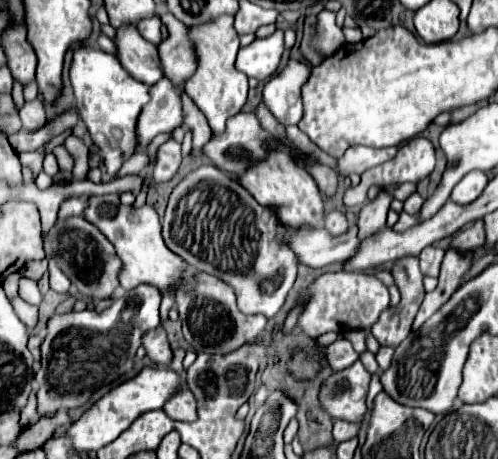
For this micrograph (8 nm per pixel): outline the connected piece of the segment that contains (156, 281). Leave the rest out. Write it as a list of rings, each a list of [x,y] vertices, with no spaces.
[[[118,195],[112,197],[90,197],[90,207],[86,209],[84,217],[94,223],[116,247],[118,257],[124,263],[124,269],[120,273],[120,285],[124,291],[130,291],[142,283],[158,287],[160,293],[170,293],[176,297],[178,291],[190,293],[196,287],[196,275],[198,271],[192,269],[182,257],[172,253],[160,233],[160,219],[158,213],[150,207],[144,205],[140,209],[124,207],[120,205]]]

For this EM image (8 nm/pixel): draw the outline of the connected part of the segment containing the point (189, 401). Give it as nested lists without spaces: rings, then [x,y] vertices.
[[[180,389],[166,405],[164,405],[164,411],[172,417],[172,419],[178,419],[178,421],[194,421],[198,419],[198,403],[196,403],[196,397],[190,393],[190,389]]]

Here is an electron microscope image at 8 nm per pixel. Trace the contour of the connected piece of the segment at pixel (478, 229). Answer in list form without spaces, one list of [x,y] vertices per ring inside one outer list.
[[[478,219],[474,225],[458,231],[452,239],[452,247],[458,251],[472,251],[474,247],[478,247],[482,243],[482,225],[482,219]]]

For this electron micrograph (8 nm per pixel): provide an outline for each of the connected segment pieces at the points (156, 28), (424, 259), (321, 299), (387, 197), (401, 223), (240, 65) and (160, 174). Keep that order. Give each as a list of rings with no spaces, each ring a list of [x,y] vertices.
[[[152,17],[152,19],[142,19],[142,21],[138,23],[138,31],[140,31],[140,35],[142,35],[146,41],[154,43],[154,45],[158,45],[158,43],[162,41],[160,27],[162,27],[162,21],[160,21],[158,17]]]
[[[426,247],[420,255],[420,271],[422,275],[428,275],[428,277],[438,277],[438,271],[440,271],[440,265],[442,265],[442,259],[444,259],[444,251],[438,249],[438,247]]]
[[[344,271],[324,273],[302,293],[302,297],[306,295],[310,295],[310,299],[298,323],[308,337],[334,331],[334,321],[340,331],[368,329],[372,327],[372,323],[378,321],[378,315],[386,311],[386,307],[390,307],[388,287],[372,273],[344,273]]]
[[[384,191],[376,201],[368,201],[362,207],[360,217],[358,217],[360,239],[366,239],[386,227],[386,213],[390,209],[390,201],[392,201],[392,195],[388,191]]]
[[[400,213],[400,219],[398,219],[398,223],[392,227],[392,229],[396,229],[398,233],[402,233],[402,231],[408,231],[408,229],[412,229],[412,227],[416,227],[416,225],[420,225],[420,213],[414,213],[414,215],[408,215],[408,213]]]
[[[276,29],[270,37],[254,39],[250,45],[240,47],[236,69],[246,73],[248,77],[264,81],[276,73],[282,61],[282,53],[284,53],[284,33]]]
[[[170,139],[158,147],[158,163],[154,165],[154,181],[170,181],[182,163],[182,147],[178,141]]]

